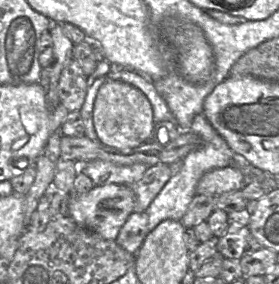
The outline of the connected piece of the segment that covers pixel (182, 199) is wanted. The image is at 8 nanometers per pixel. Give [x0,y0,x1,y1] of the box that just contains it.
[146,114,250,232]

